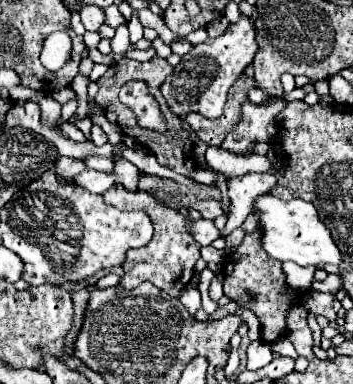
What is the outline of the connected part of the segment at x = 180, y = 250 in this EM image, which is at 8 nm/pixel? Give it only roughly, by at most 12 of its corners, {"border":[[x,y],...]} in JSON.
{"border":[[115,183],[103,197],[143,209],[155,227],[127,253],[123,287],[151,281],[171,297],[187,287],[199,243],[179,209]]}

